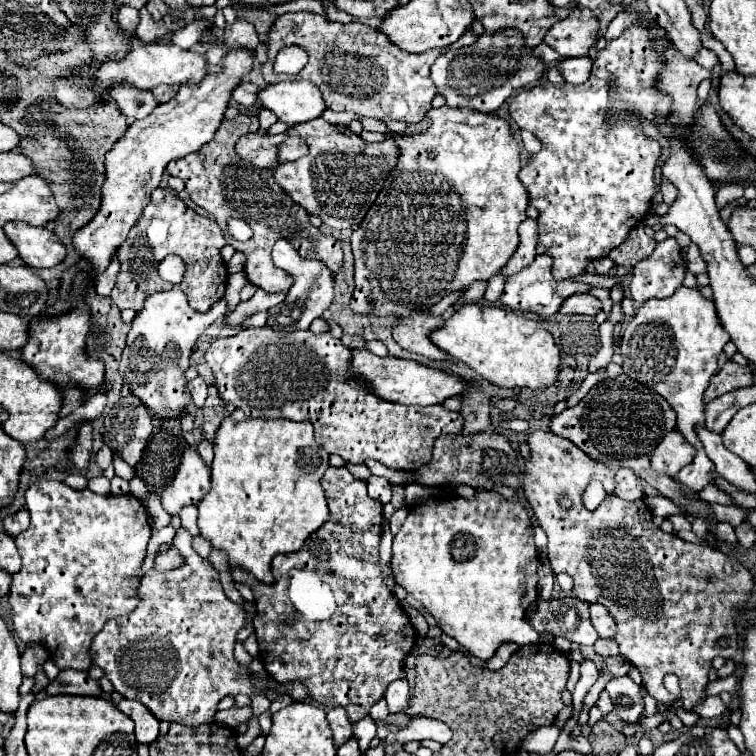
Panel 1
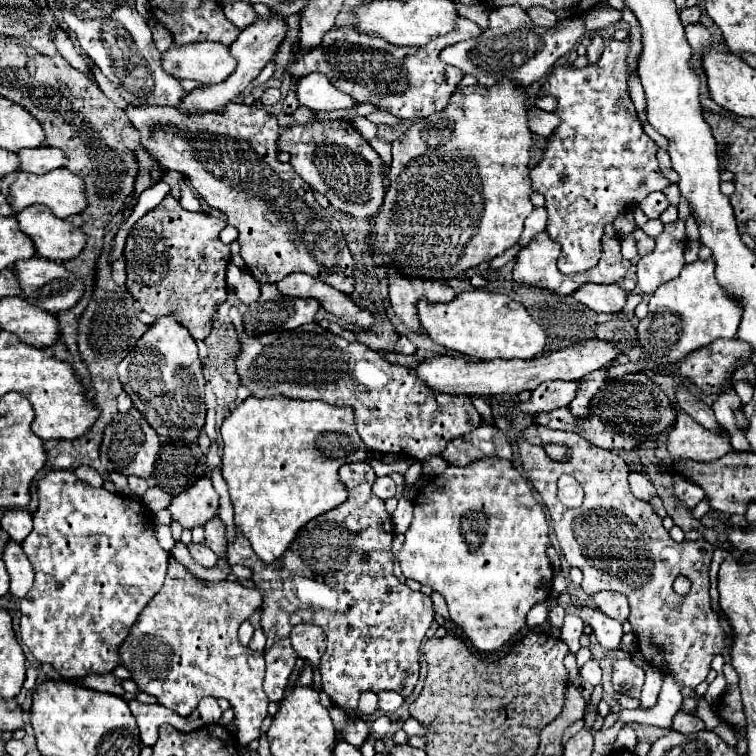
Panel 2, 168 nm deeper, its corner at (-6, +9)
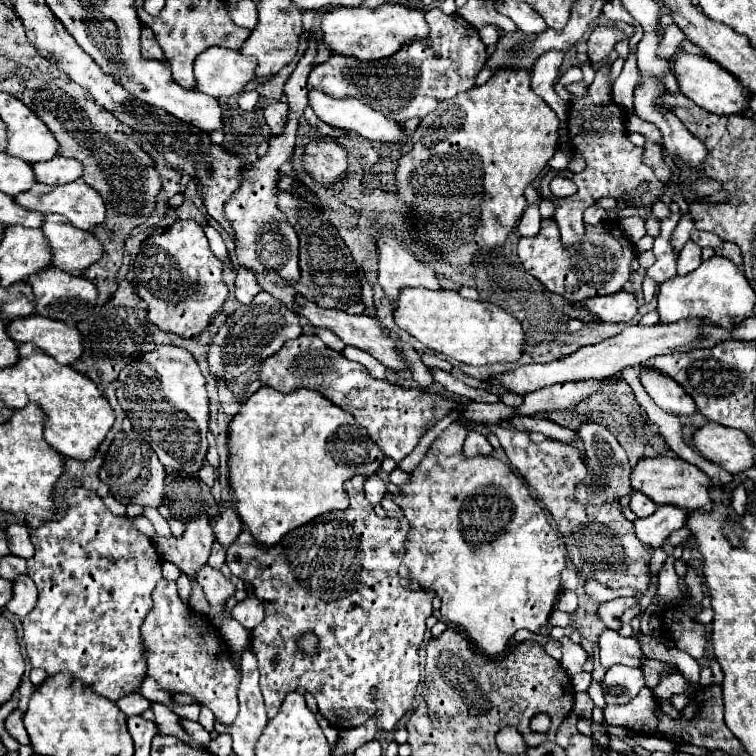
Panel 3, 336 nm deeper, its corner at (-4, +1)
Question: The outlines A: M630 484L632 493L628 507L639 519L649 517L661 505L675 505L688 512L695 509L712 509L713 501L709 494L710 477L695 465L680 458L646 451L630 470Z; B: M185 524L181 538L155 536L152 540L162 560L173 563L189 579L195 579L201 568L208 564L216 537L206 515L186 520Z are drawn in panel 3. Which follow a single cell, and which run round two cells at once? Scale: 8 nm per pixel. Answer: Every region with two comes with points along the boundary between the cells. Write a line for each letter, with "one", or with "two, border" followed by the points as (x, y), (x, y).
A: two, border (632, 490), (642, 492), (657, 506)
B: one

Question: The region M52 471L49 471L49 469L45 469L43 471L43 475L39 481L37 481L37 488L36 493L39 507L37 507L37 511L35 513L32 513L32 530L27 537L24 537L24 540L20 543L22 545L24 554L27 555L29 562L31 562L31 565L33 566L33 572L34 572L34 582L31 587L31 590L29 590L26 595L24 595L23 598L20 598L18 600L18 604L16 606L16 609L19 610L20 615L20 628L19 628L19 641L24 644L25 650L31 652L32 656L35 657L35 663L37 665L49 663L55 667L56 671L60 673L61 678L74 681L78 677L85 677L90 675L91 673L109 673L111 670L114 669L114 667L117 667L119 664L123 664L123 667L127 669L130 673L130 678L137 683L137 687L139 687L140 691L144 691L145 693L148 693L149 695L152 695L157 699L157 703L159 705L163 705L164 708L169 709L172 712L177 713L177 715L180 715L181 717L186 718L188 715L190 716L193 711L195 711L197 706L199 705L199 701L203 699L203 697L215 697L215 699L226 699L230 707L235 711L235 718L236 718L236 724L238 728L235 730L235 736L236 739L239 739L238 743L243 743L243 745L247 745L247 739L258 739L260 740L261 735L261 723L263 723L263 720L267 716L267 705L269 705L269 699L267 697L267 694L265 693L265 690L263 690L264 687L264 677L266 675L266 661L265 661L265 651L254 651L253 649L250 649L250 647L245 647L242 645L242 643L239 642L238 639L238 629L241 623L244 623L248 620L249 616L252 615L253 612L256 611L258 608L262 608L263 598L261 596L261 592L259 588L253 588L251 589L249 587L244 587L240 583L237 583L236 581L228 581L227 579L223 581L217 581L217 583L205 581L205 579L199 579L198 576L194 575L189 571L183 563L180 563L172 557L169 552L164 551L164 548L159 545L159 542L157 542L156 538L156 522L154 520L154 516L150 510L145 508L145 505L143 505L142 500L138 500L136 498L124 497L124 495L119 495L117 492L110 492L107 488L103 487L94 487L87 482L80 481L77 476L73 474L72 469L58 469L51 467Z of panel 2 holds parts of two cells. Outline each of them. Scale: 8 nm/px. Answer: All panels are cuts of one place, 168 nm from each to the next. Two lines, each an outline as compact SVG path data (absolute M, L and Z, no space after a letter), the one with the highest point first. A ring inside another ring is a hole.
M51 467L51 469L52 471L49 471L48 468L45 469L41 479L37 481L36 493L39 498L39 507L37 507L35 513L32 513L31 533L24 537L24 540L20 543L24 554L27 555L29 562L33 566L34 582L31 590L18 600L16 606L21 620L18 635L19 641L25 646L25 650L31 652L32 656L35 657L37 665L49 663L60 673L61 678L74 681L78 677L85 677L91 673L109 673L120 664L117 654L119 644L127 637L133 623L139 618L145 605L161 590L170 554L164 551L164 548L157 542L157 524L152 512L145 508L142 500L131 498L131 496L124 497L124 495L119 495L117 492L110 492L107 488L91 486L87 482L80 481L73 474L72 469L58 469L54 467Z
M170 555L169 562L167 565L166 576L161 586L161 590L156 593L155 596L149 600L149 603L145 605L143 611L141 611L139 618L136 619L135 623L133 623L129 634L124 638L124 641L119 644L117 654L120 659L120 664L123 664L123 667L127 669L130 673L130 678L137 683L137 687L139 687L140 691L144 691L149 695L152 695L157 699L157 703L159 705L163 705L164 708L169 709L172 712L177 713L181 717L186 718L188 715L190 716L193 711L195 711L197 706L199 705L199 701L203 699L203 697L215 697L215 699L226 699L230 707L235 711L236 724L238 728L235 730L236 739L239 739L238 743L243 743L243 745L247 745L247 739L258 739L260 740L261 735L261 723L267 716L267 705L269 705L269 699L264 687L264 677L266 675L266 661L265 661L265 651L254 651L250 649L250 647L245 647L242 643L239 642L238 639L238 629L241 623L244 623L248 620L249 616L252 615L253 612L258 608L262 608L263 598L261 596L261 592L259 588L251 589L249 587L244 587L240 583L236 581L228 581L227 579L223 581L217 581L217 583L205 581L205 579L199 579L198 576L194 575L189 571L183 563L180 563Z

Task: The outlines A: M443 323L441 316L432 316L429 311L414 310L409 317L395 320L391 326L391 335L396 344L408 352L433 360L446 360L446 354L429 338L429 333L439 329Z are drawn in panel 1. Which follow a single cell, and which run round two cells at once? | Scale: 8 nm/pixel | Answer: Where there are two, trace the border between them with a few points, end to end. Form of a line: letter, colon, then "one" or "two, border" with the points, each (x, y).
A: one

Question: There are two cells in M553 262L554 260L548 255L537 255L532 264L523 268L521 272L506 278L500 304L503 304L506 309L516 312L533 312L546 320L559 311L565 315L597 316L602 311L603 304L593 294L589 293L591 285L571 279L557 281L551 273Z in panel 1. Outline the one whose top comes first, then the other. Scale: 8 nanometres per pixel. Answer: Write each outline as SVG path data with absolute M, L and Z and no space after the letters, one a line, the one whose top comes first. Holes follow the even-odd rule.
M537 255L532 264L526 266L513 276L506 278L504 287L500 297L500 304L503 304L506 309L511 309L516 312L527 311L538 314L546 320L560 311L563 302L576 293L589 293L591 285L575 280L557 281L553 278L551 270L554 260L548 255Z
M576 293L569 296L560 308L565 315L597 316L602 311L603 304L591 293Z

